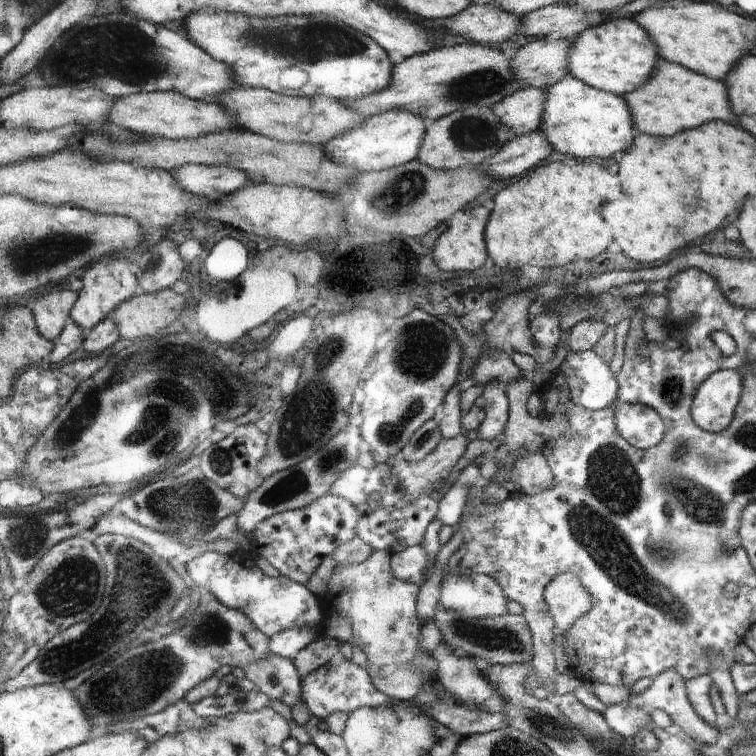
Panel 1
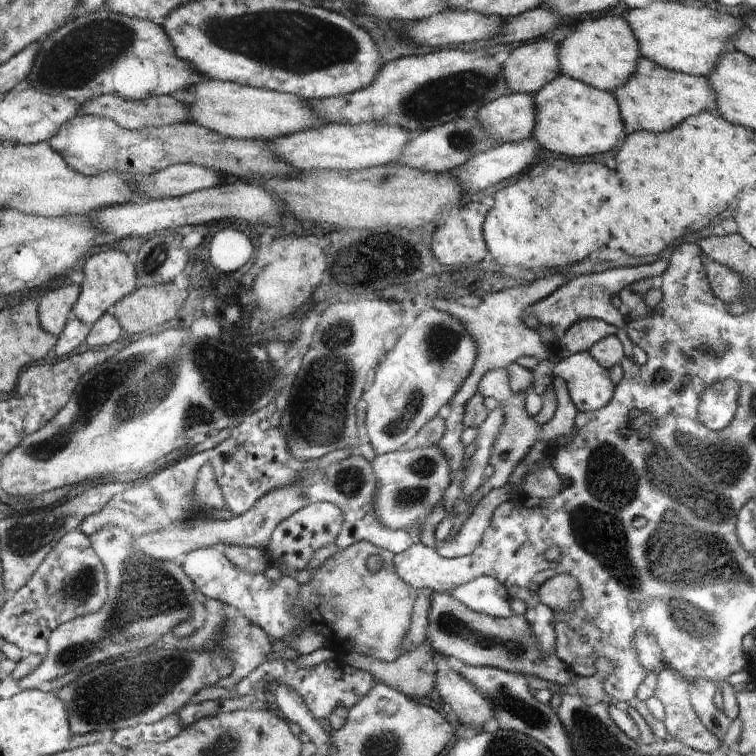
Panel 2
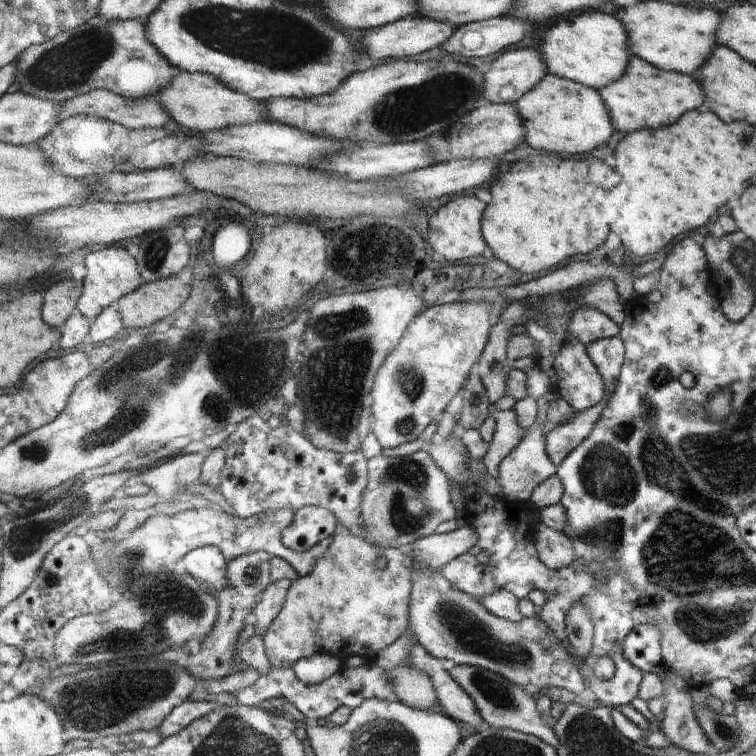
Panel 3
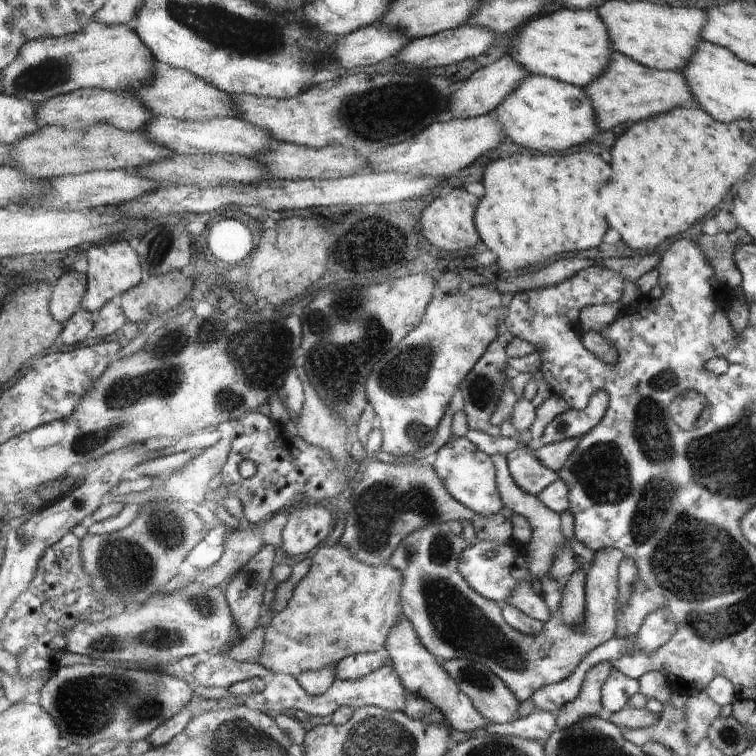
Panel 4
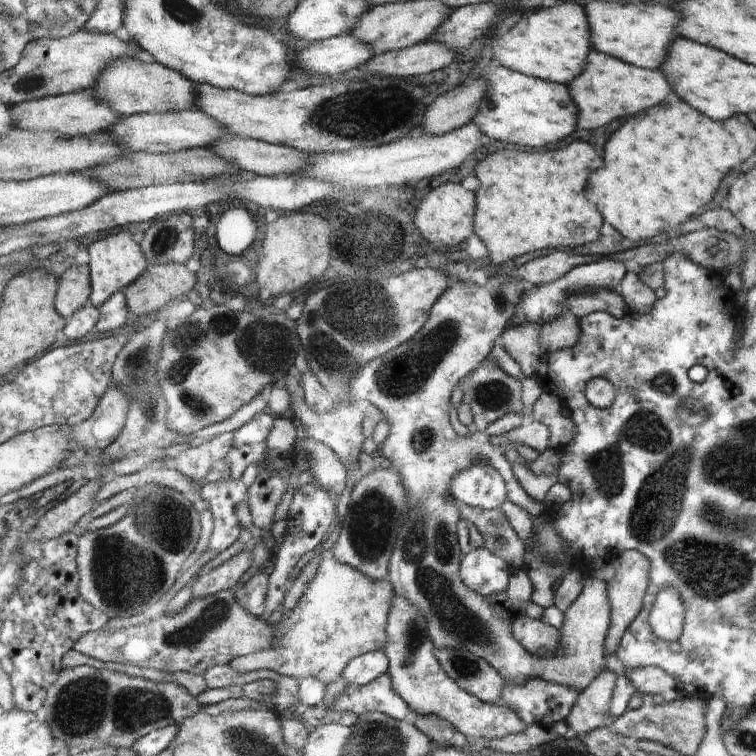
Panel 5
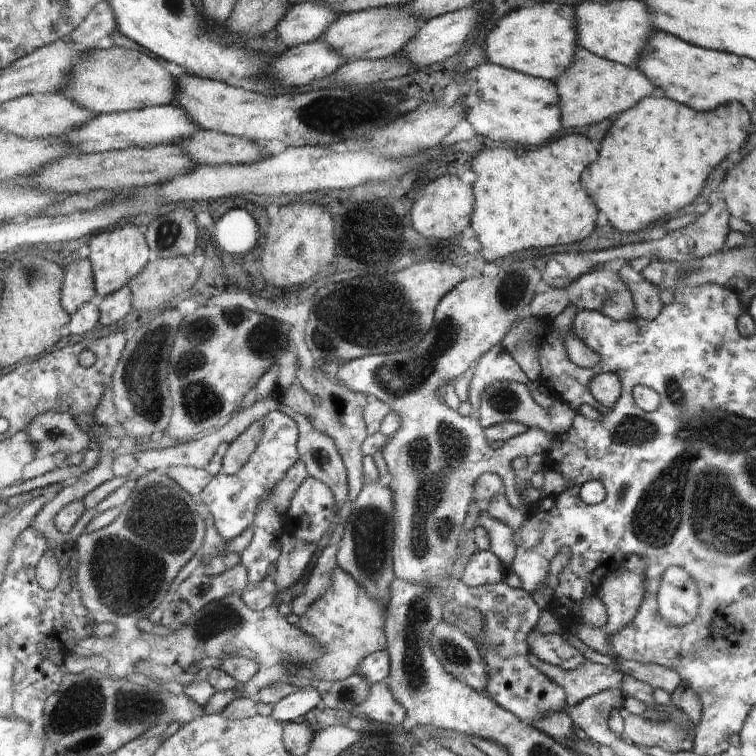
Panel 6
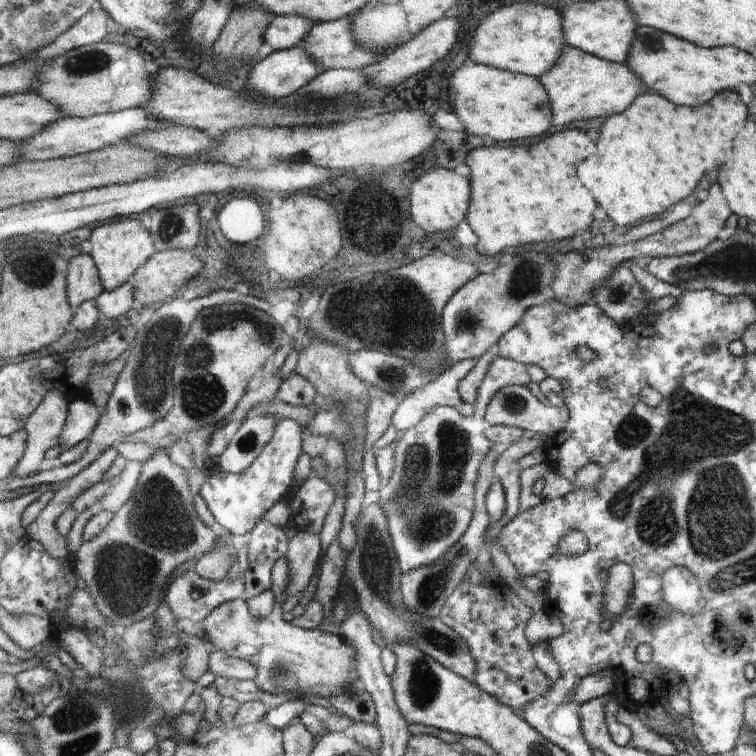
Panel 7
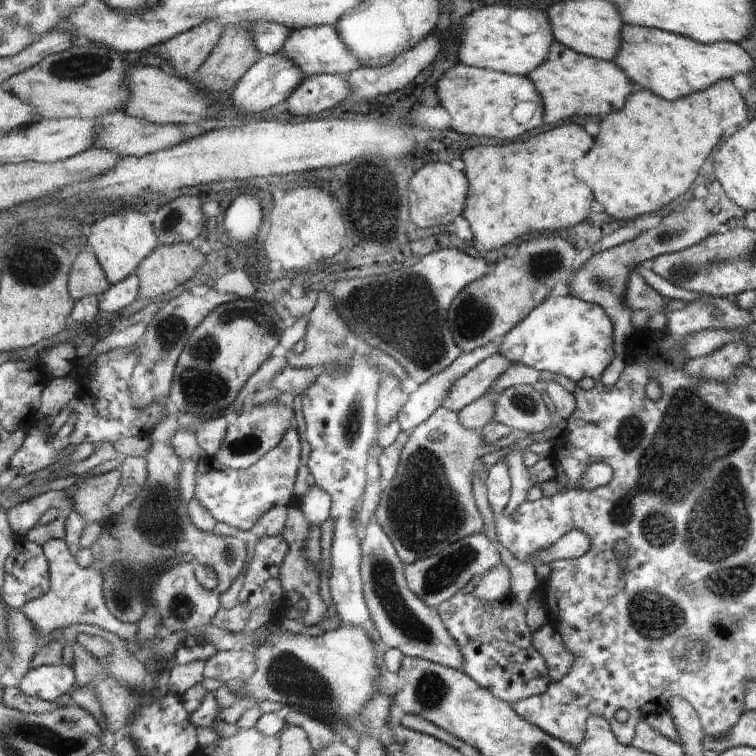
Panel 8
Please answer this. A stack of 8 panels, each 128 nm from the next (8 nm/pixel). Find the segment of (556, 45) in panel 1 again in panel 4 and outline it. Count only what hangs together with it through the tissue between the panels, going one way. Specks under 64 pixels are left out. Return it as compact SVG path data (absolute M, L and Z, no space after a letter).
M508 56L476 70L468 78L468 82L464 82L462 88L456 90L456 94L452 94L452 102L446 108L448 114L450 114L449 119L474 118L490 113L502 104L524 78L526 78L526 70L522 66L518 66L518 63L514 62L513 58L508 58Z

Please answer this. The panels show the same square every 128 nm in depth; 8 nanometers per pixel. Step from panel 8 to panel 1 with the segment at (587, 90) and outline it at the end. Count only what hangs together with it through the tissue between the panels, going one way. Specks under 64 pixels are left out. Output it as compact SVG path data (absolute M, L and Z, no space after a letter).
M660 59L653 76L640 88L621 96L629 103L630 114L638 133L673 137L682 130L705 125L706 122L722 121L738 125L737 113L729 101L729 87L724 81L708 78L678 63Z

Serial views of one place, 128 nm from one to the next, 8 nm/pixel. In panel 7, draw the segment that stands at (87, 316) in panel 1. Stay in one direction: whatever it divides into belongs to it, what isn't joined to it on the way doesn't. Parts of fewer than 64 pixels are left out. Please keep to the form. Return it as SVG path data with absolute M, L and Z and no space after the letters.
M128 217L100 225L92 230L90 244L92 250L89 254L97 264L105 291L114 290L121 284L131 281L136 270L156 251L150 234L140 226L140 221L130 220Z

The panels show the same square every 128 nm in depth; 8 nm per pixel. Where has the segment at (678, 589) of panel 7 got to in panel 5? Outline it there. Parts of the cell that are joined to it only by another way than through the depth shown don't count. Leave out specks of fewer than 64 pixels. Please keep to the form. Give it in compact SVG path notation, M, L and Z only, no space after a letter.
M673 587L660 590L648 616L650 631L666 643L676 641L683 632L685 607L679 591Z

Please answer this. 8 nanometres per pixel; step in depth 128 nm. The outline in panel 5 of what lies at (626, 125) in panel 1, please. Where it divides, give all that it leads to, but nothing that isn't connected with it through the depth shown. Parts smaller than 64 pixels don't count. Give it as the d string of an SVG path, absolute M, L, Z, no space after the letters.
M502 66L486 78L492 83L492 90L473 119L484 135L516 146L546 148L566 140L572 132L578 130L577 118L580 114L568 86L524 75Z

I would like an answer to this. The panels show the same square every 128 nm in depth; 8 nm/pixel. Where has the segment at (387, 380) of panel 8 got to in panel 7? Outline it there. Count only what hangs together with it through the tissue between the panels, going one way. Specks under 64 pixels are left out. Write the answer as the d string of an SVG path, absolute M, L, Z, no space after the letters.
M376 386L369 387L369 404L365 414L365 438L362 462L362 472L365 482L365 490L378 492L379 472L375 460L375 450L372 450L376 442L388 427L393 424L393 414L397 412L398 400L389 391L380 390Z

